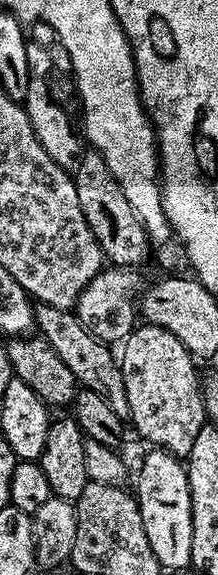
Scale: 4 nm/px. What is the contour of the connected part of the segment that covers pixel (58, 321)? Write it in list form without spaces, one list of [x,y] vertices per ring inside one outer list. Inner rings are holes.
[[[39,303],[33,311],[33,323],[37,331],[39,327],[38,334],[50,345],[53,353],[61,357],[61,361],[65,363],[65,369],[73,373],[76,384],[93,393],[101,393],[101,397],[109,401],[113,413],[117,413],[119,420],[130,420],[129,403],[125,397],[123,369],[117,362],[116,356],[115,359],[111,356],[112,348],[102,343],[97,337],[93,337],[91,331],[87,331],[81,325],[74,310],[65,307],[50,307],[47,303]]]

